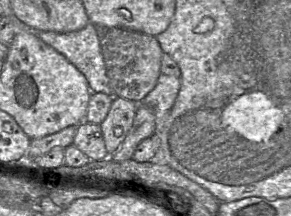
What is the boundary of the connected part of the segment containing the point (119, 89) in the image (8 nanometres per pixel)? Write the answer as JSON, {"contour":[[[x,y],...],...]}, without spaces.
{"contour":[[[96,26],[112,96],[142,102],[155,88],[161,72],[163,50],[154,36],[123,28]]]}

